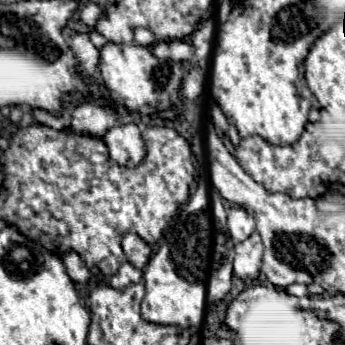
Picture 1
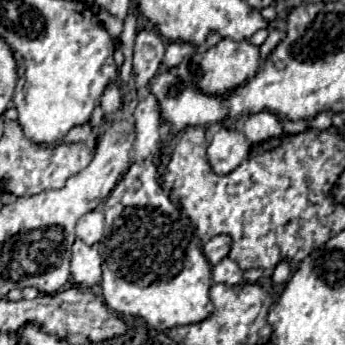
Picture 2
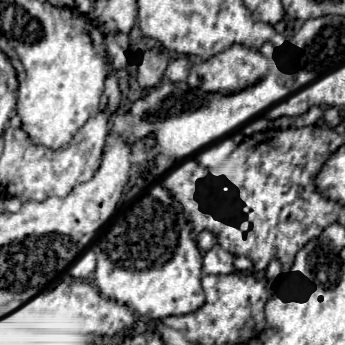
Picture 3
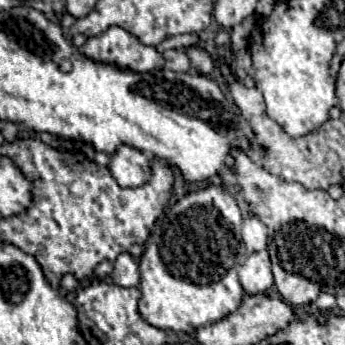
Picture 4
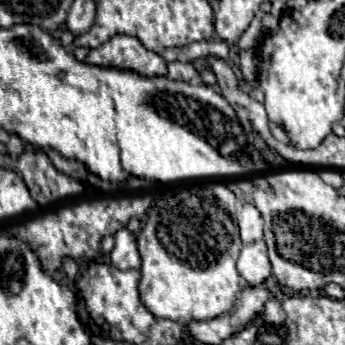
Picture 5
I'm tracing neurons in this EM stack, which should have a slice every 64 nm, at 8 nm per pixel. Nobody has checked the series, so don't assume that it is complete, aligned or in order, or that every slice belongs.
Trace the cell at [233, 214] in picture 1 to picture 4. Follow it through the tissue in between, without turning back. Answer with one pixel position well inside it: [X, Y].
[254, 234]

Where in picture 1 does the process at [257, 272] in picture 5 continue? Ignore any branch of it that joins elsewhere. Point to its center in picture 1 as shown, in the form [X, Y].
[248, 262]

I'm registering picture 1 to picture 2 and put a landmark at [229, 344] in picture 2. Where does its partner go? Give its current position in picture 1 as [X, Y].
[127, 344]

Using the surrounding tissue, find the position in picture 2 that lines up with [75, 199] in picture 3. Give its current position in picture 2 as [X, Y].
[69, 188]

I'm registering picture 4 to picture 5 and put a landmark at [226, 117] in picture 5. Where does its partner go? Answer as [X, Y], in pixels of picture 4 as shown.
[224, 104]

